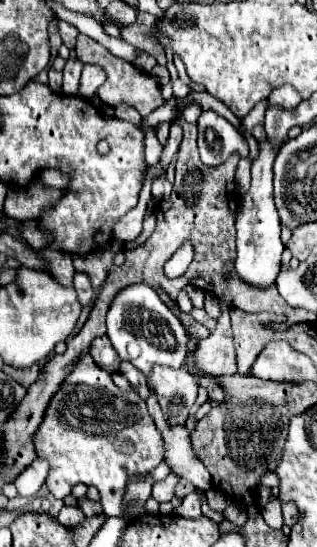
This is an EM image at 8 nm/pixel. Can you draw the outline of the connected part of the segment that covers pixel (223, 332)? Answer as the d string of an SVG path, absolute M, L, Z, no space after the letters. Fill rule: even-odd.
M217 298L217 302L221 306L217 328L209 338L201 340L195 350L195 368L209 376L225 376L225 374L237 372L233 334L231 334L231 322L229 322L231 306L223 298Z

